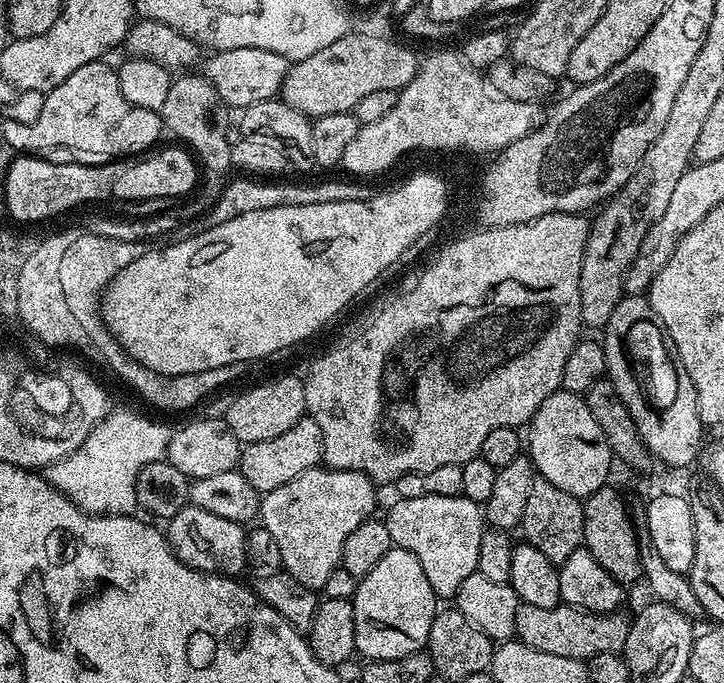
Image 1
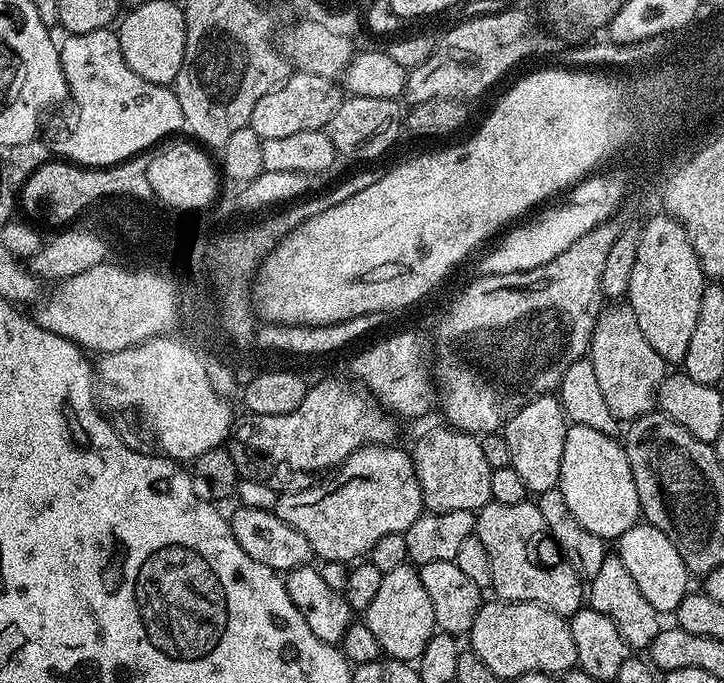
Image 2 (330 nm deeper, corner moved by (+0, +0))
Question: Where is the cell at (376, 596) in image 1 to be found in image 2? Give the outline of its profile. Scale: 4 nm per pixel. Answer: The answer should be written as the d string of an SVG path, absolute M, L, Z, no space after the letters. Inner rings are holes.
M408 564L384 573L382 586L378 586L378 594L363 612L362 620L374 633L374 638L378 638L381 653L393 660L419 661L422 650L426 650L426 642L430 642L437 631L434 606L430 606L420 573Z

